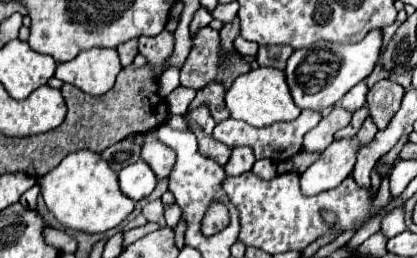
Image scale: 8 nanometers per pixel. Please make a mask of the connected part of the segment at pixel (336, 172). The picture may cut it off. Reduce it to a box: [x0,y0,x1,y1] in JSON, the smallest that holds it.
[300,139,358,197]

